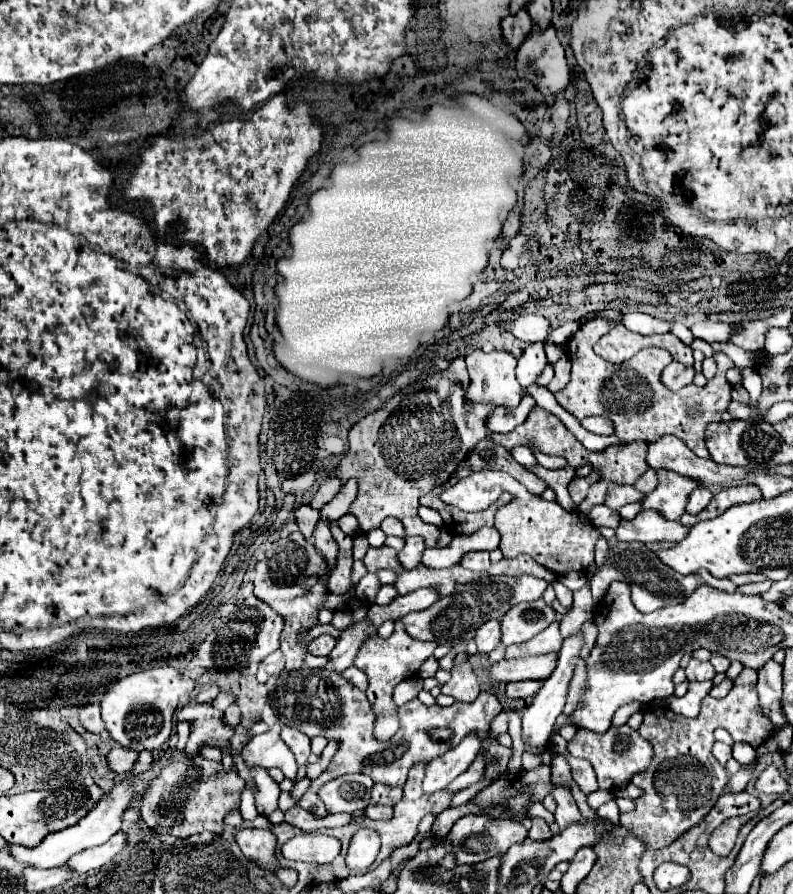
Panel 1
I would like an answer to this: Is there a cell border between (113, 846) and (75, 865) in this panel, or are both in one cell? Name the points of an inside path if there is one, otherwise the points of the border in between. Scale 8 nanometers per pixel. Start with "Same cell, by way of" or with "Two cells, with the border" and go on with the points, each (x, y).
Same cell, by way of (94, 860)

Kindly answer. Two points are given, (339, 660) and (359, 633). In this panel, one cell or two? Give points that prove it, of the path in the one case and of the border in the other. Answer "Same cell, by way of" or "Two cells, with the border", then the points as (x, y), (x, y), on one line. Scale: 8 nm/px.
Same cell, by way of (340, 660), (347, 655)

